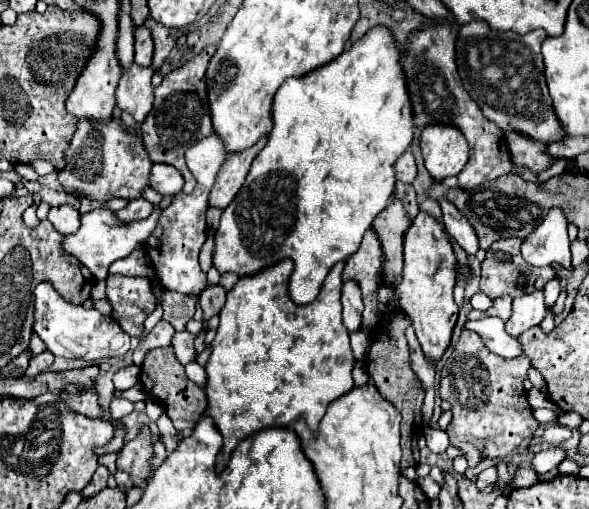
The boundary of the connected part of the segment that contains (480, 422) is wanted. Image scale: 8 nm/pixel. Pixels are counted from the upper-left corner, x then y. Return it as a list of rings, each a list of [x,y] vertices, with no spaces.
[[[462,330],[458,344],[440,372],[440,398],[452,404],[452,422],[446,432],[450,444],[462,450],[468,468],[476,468],[486,458],[504,458],[518,448],[522,440],[534,436],[540,422],[532,416],[522,386],[528,368],[530,360],[526,356],[500,358],[488,352],[476,332]]]

